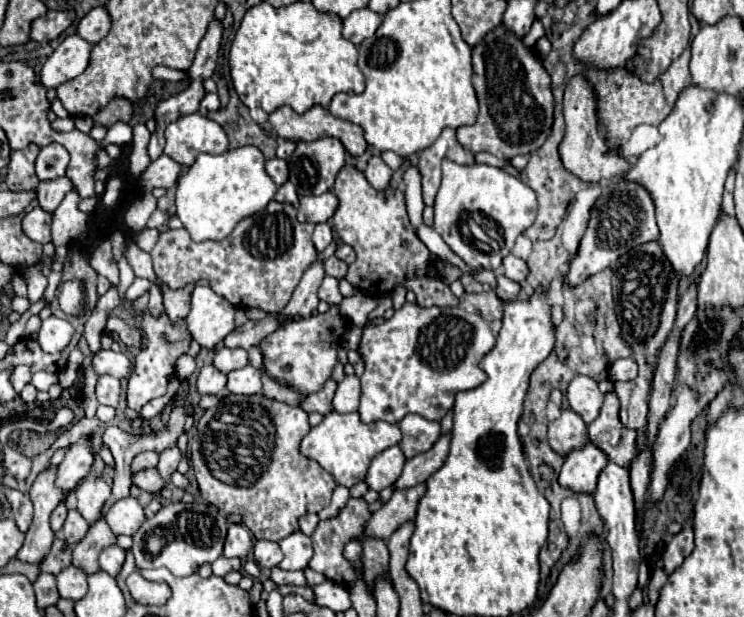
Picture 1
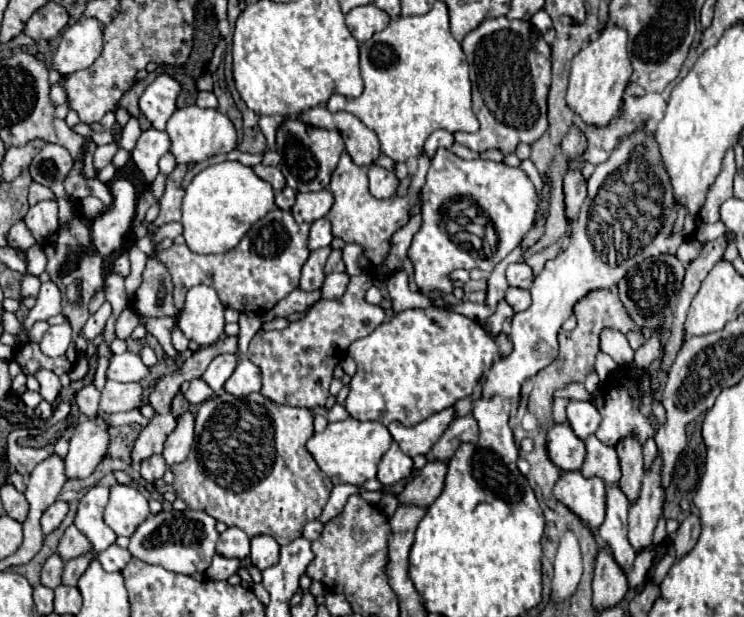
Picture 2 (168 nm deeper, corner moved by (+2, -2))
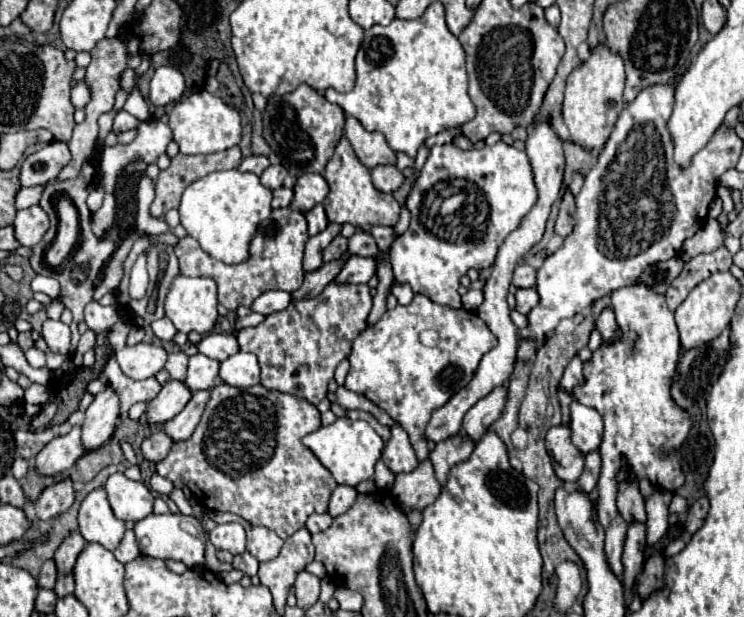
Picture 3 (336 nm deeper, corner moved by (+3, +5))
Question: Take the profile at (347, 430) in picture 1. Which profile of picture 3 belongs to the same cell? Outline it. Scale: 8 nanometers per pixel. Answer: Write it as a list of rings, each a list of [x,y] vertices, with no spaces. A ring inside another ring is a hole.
[[[348,417],[336,419],[332,425],[320,427],[318,431],[306,435],[302,443],[318,457],[318,461],[332,473],[338,485],[356,487],[358,483],[372,479],[374,465],[382,455],[382,439],[366,421],[352,421]]]

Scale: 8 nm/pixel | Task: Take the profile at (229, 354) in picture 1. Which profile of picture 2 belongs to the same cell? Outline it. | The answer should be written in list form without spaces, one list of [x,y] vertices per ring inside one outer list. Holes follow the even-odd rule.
[[[221,354],[209,364],[209,368],[203,372],[201,378],[217,392],[223,388],[227,378],[233,374],[233,370],[237,368],[237,362],[239,362],[237,354]]]

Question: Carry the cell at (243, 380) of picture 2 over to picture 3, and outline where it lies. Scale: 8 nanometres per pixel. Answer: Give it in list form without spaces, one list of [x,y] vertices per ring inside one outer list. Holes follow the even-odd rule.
[[[238,351],[220,363],[218,377],[232,387],[252,387],[260,383],[260,365],[252,353]]]

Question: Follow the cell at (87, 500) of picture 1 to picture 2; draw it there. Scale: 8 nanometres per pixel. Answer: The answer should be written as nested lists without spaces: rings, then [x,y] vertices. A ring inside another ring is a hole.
[[[93,486],[79,500],[75,526],[91,540],[97,552],[103,552],[107,546],[115,542],[115,532],[103,522],[103,512],[109,502],[109,488]]]

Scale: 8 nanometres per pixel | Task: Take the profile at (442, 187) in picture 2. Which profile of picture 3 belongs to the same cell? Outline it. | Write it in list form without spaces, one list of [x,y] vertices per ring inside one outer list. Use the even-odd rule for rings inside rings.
[[[504,141],[470,151],[462,151],[452,143],[434,145],[406,197],[406,207],[412,215],[410,227],[390,247],[390,263],[396,283],[408,283],[414,293],[422,293],[438,305],[460,309],[460,277],[472,267],[486,269],[494,263],[498,247],[514,229],[518,229],[536,199],[538,191],[524,151],[506,145]],[[446,187],[452,187],[452,195],[472,195],[472,201],[468,197],[456,211],[442,217],[440,209],[444,197],[440,193],[446,191]],[[478,209],[486,209],[486,213],[478,213]]]

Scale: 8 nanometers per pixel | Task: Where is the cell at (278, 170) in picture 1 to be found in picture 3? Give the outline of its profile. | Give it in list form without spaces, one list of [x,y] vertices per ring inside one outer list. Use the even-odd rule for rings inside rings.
[[[270,165],[262,175],[260,183],[268,189],[278,189],[278,187],[293,188],[295,179],[288,173],[283,165]]]

